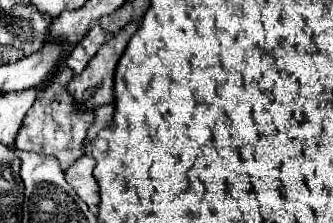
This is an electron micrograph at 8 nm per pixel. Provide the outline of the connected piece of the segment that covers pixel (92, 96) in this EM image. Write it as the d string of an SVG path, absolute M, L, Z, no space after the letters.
M129 22L111 38L111 42L107 42L107 46L99 50L99 54L87 64L87 70L69 82L71 94L75 94L75 102L79 102L79 106L99 108L113 102L115 68L119 58L123 56L123 50L127 48L129 38L137 32L137 28L139 22Z

